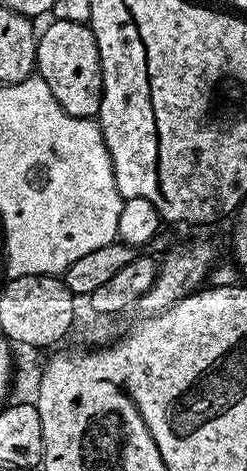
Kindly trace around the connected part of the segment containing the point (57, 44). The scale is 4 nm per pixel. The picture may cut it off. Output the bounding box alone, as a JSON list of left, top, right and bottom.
[35,19,103,117]

